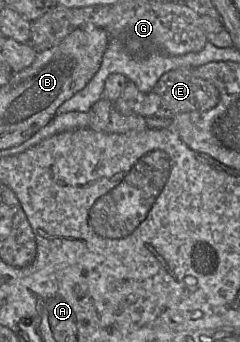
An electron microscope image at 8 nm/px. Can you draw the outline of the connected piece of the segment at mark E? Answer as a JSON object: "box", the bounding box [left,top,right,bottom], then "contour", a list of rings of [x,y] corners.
{"box":[114,68,219,120],"contour":[[[180,68],[163,74],[148,93],[139,91],[133,82],[127,81],[121,97],[114,102],[114,106],[119,113],[124,115],[159,117],[170,120],[180,113],[210,110],[218,103],[219,92],[211,82],[195,76],[194,69]]]}

